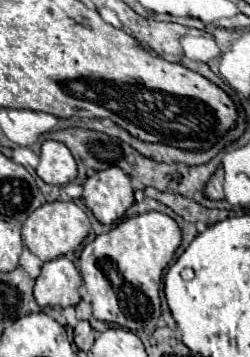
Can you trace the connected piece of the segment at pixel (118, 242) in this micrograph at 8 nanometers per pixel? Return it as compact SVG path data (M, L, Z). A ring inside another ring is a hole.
M146 212L146 214L134 216L116 224L110 232L100 234L94 238L94 242L86 244L80 254L80 274L86 284L88 294L92 296L94 318L118 324L132 332L136 330L152 332L160 326L166 326L166 322L162 320L162 310L160 310L160 284L162 284L162 274L166 266L174 260L176 250L180 248L180 242L182 242L180 228L170 216L162 212Z

